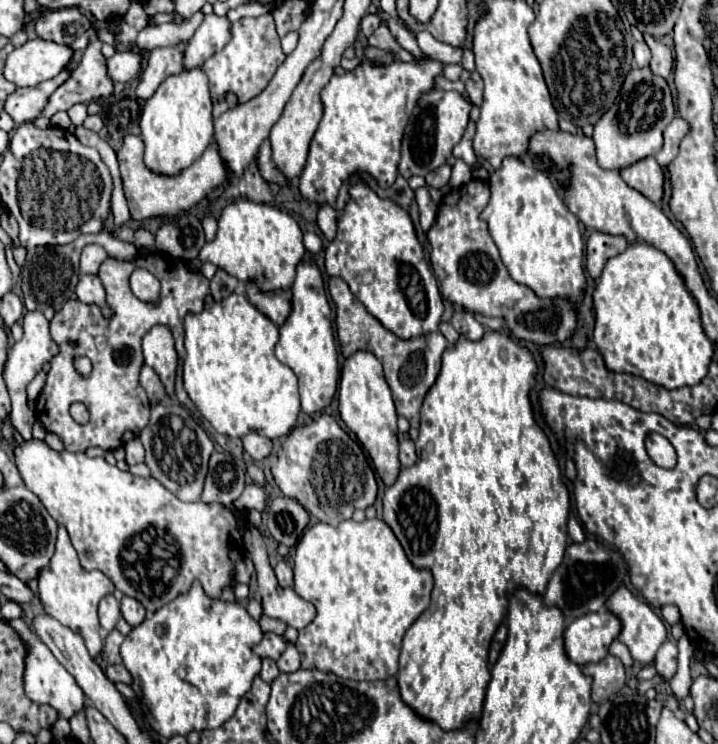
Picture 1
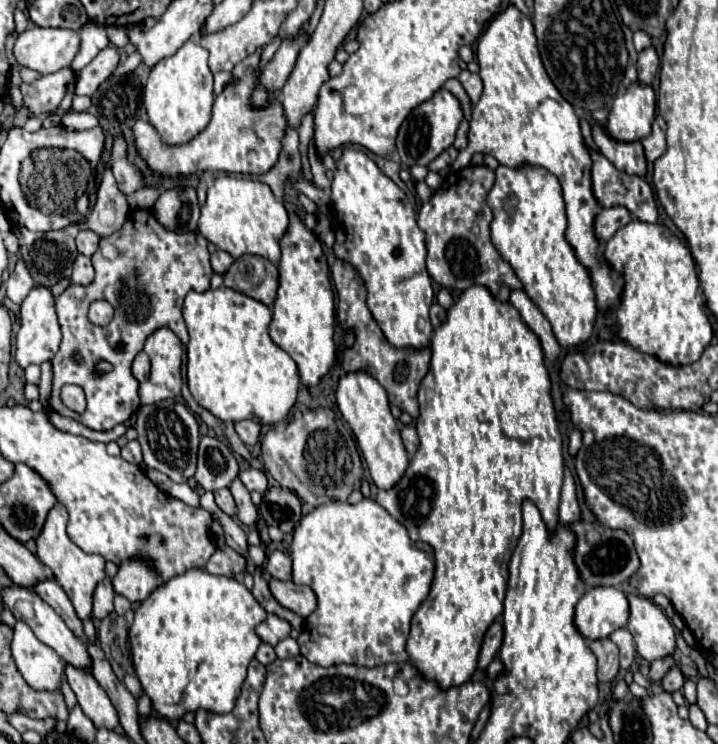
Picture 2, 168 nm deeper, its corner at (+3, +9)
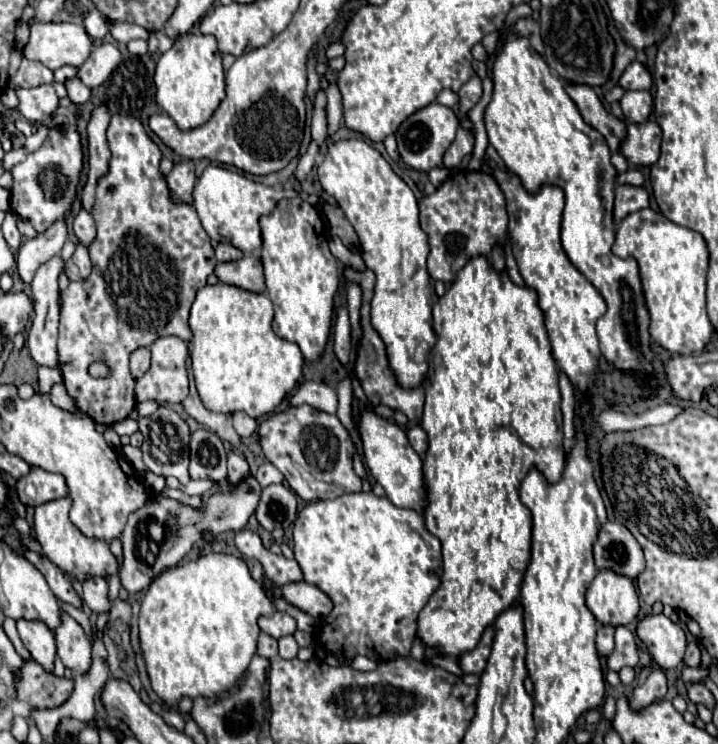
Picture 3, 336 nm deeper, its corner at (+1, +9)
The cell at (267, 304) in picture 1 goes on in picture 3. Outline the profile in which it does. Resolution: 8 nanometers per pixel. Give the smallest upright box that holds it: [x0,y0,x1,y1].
[215,255,265,293]

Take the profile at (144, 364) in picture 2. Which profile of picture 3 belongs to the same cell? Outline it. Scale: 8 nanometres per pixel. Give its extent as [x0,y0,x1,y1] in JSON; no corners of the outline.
[131,347,149,379]

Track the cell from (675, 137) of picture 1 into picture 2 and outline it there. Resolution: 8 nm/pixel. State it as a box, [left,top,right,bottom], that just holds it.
[641,115,667,163]

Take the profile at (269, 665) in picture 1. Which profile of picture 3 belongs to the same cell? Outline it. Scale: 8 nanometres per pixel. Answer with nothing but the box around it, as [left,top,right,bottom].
[257,633,279,659]

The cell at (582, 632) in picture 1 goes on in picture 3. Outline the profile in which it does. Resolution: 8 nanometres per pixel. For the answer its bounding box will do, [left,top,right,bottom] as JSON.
[585,569,639,625]

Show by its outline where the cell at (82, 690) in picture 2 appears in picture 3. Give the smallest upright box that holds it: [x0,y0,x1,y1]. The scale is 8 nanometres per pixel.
[55,613,91,675]

